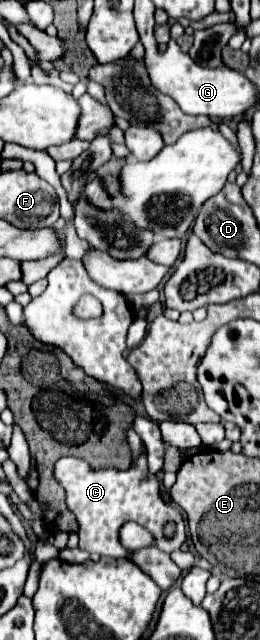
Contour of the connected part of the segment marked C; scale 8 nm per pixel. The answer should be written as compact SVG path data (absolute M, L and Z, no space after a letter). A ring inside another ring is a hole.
M140 456L138 462L130 470L92 470L84 460L80 458L60 458L54 466L54 476L56 480L64 486L66 490L66 504L76 516L80 524L80 548L88 552L98 552L102 556L116 556L124 558L128 554L126 548L118 542L118 526L124 520L134 520L148 528L156 536L156 546L164 552L178 550L186 540L186 522L174 504L166 502L166 492L162 488L162 482L154 478L146 478L148 468L146 468L146 456ZM144 504L144 506L142 506ZM112 512L116 512L116 522ZM166 524L174 524L174 534L168 538L164 534Z

